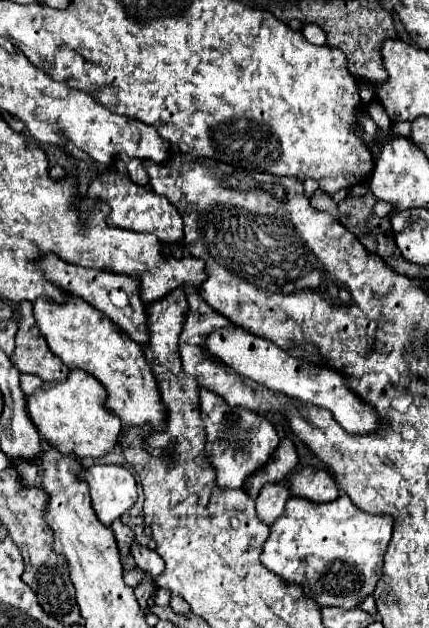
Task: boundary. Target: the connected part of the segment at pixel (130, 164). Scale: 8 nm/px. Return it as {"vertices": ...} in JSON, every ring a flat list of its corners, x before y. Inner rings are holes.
{"vertices":[[122,157,124,161,126,161,126,167,128,167,128,175,130,175,130,179,134,181,134,183,138,183,138,185,146,185,148,183,148,173,144,171,144,167,142,167,142,161,140,159,130,159,130,157]]}

